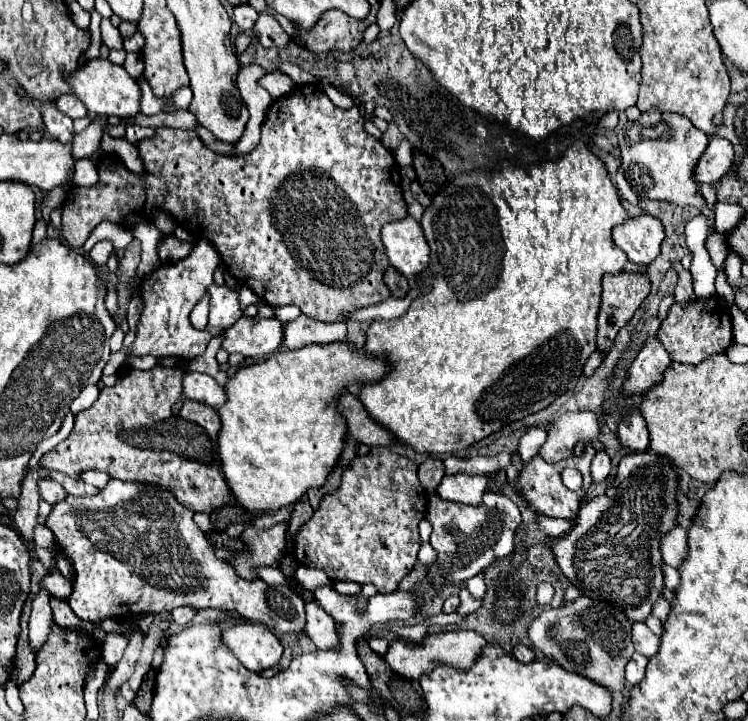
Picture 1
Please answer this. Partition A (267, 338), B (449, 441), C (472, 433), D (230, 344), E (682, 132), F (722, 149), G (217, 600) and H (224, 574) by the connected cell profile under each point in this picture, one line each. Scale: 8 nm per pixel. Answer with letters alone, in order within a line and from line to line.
A D
B C
E
F
G H

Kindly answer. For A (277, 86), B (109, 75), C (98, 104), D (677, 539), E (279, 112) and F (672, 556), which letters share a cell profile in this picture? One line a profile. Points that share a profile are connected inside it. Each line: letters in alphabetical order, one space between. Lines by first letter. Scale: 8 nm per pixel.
A
B C
D F
E

